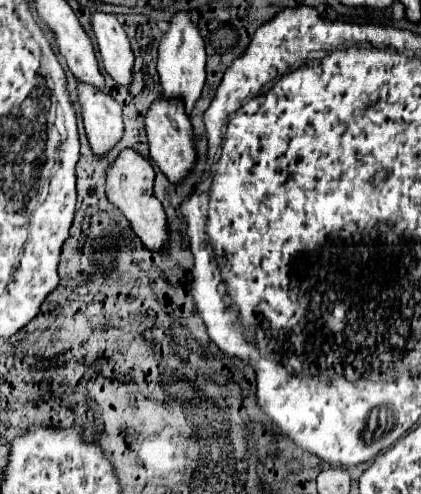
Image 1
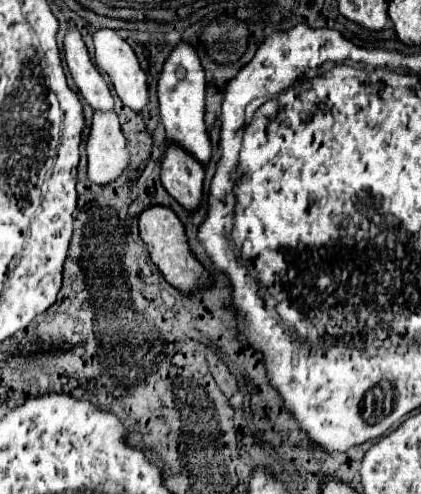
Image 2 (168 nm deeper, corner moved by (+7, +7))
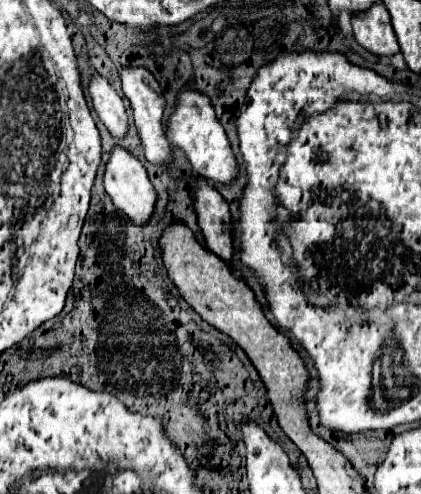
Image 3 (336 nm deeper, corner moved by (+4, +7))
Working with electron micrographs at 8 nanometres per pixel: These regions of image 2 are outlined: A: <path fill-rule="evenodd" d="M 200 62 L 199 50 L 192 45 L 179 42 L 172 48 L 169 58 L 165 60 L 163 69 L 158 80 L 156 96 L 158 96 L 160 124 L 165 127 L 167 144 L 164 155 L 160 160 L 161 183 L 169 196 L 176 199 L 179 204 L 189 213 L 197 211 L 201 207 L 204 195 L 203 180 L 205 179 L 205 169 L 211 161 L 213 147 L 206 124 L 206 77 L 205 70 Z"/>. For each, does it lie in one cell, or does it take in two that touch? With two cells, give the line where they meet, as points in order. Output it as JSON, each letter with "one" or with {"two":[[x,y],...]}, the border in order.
{"A":{"two":[[167,143],[177,144],[203,167]]}}

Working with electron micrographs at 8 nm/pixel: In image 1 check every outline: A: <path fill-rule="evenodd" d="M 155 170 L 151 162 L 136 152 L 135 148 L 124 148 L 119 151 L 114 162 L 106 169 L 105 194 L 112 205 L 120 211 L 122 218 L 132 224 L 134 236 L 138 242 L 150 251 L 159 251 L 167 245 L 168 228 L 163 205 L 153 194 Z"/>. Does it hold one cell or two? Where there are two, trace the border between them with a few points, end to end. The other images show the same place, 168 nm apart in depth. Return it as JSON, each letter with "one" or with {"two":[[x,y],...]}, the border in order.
{"A":"one"}

